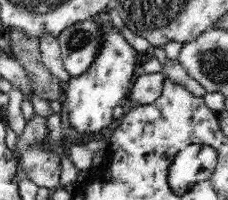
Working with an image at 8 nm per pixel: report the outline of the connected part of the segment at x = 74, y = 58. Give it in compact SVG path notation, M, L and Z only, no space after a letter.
M91 18L73 23L56 37L67 73L72 78L85 73L93 63L101 41L97 22Z

